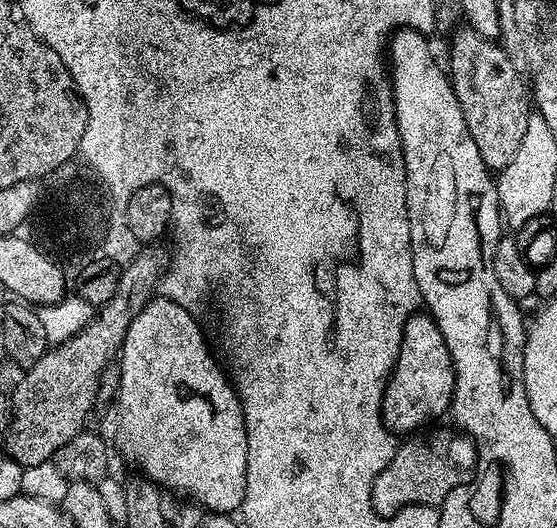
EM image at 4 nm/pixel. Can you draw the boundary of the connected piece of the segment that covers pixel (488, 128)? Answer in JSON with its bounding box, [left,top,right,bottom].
[447,28,531,171]

